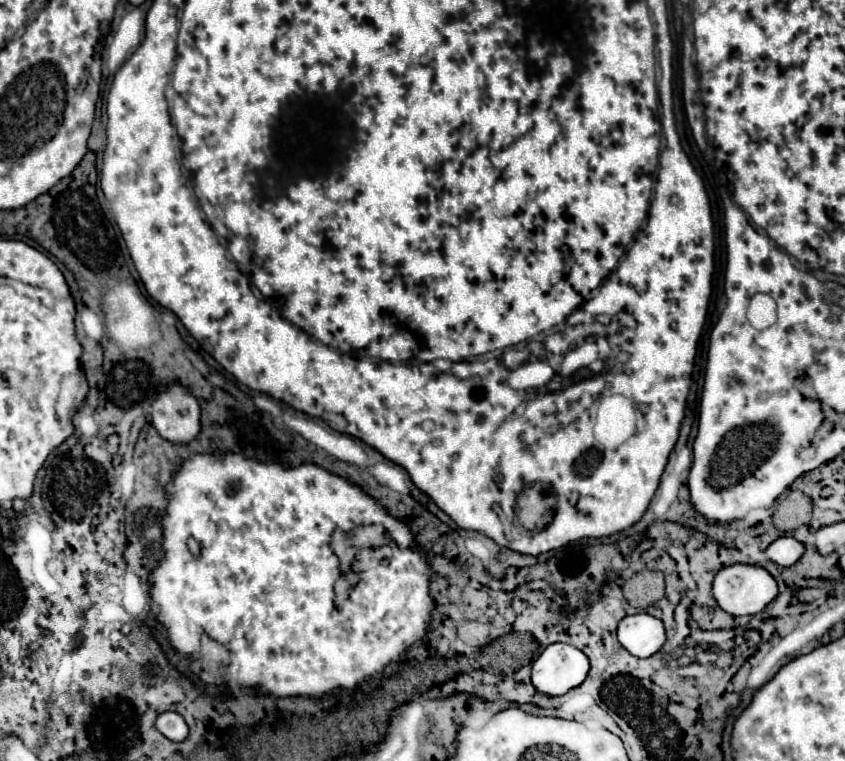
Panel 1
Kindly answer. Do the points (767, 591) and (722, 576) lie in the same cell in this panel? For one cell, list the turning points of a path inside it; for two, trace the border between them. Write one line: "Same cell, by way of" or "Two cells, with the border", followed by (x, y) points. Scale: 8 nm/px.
Same cell, by way of (740, 572)

